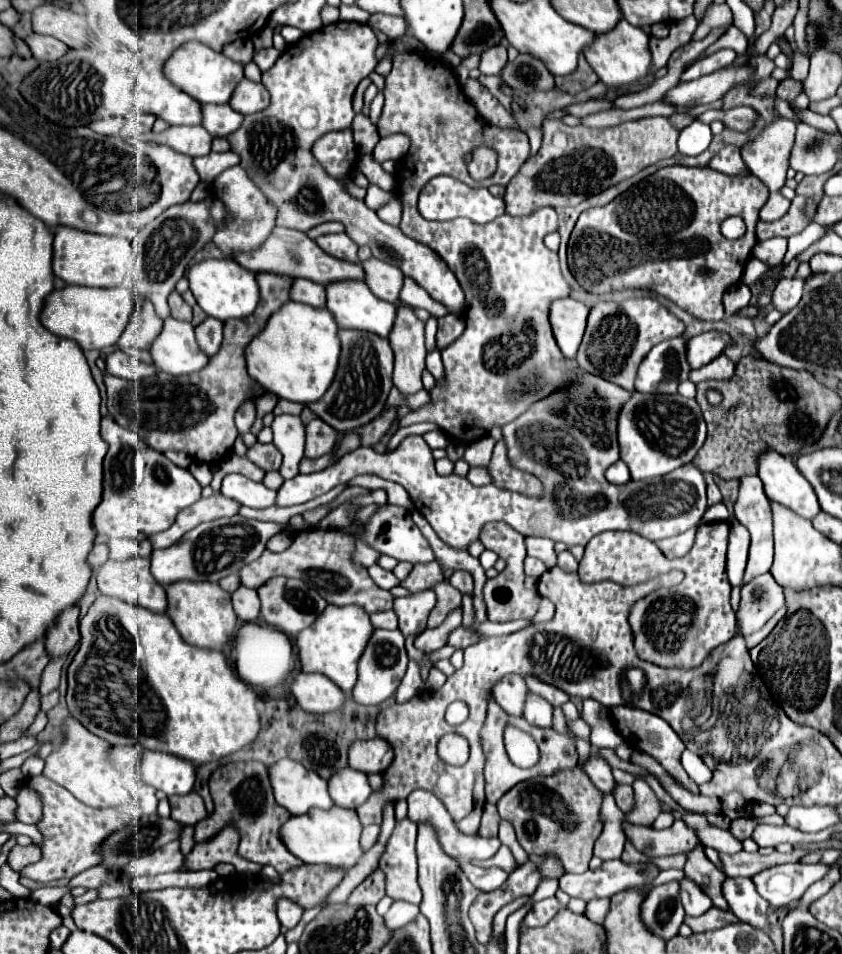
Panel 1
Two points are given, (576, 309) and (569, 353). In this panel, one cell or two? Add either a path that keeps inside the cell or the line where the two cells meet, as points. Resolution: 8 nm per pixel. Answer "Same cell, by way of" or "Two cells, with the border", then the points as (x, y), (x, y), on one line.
Same cell, by way of (564, 331)

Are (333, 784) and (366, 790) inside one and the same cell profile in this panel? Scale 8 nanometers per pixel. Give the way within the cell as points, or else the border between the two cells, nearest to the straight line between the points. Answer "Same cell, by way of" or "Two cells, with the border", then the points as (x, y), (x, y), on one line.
Same cell, by way of (348, 796)

